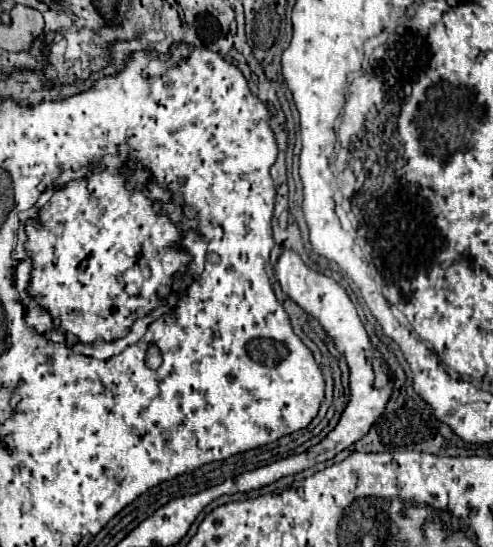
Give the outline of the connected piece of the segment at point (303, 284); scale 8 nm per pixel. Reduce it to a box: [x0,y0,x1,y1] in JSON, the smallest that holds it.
[276,251,392,449]

